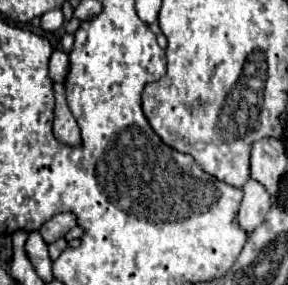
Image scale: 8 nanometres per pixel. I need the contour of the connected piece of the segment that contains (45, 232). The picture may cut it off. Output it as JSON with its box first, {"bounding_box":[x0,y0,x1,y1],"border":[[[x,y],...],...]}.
{"bounding_box":[39,214,75,244],"border":[[[57,214],[57,216],[53,216],[49,222],[45,222],[39,228],[39,234],[45,240],[45,244],[53,244],[55,240],[63,238],[73,226],[75,226],[75,216],[71,216],[71,214]]]}

